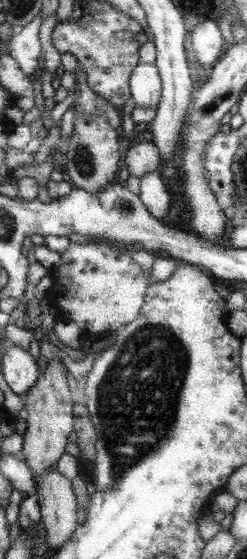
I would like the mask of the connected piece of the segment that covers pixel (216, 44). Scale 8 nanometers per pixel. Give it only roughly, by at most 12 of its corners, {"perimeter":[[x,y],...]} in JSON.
{"perimeter":[[214,20],[192,30],[198,62],[216,64],[225,41]]}

